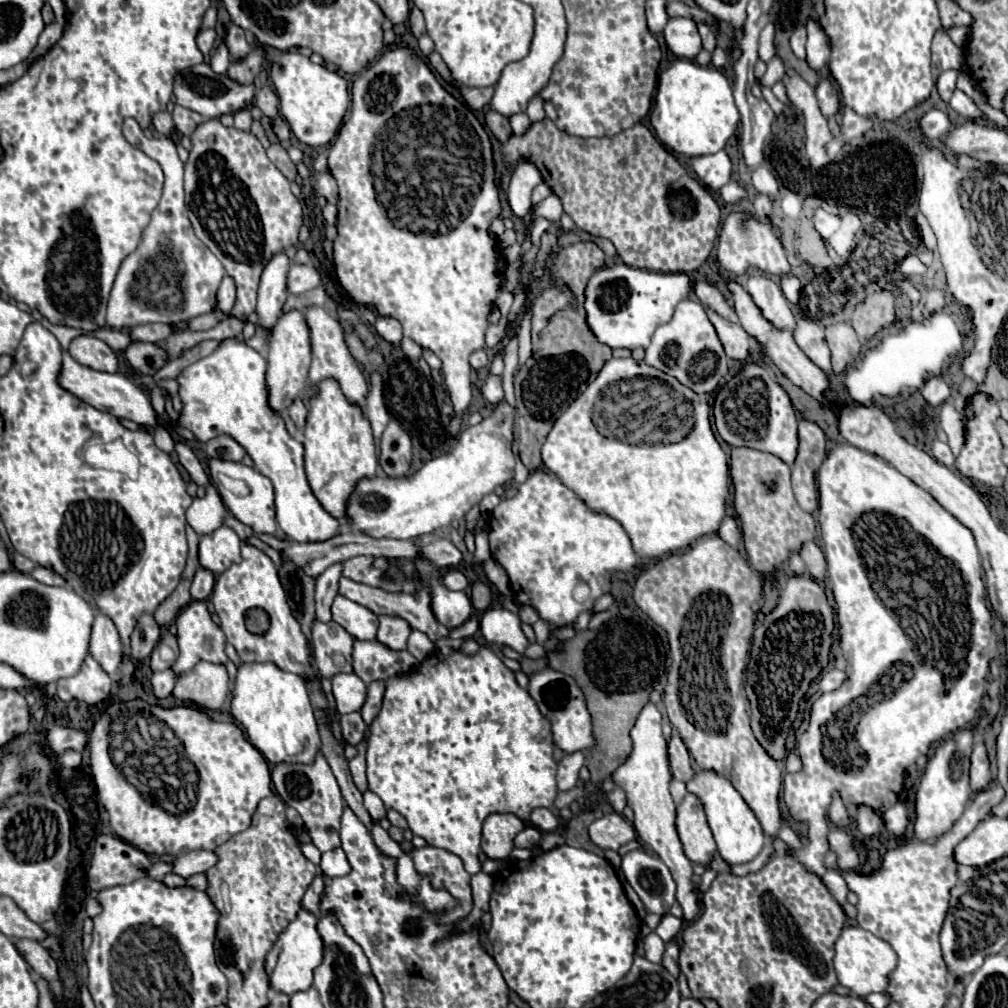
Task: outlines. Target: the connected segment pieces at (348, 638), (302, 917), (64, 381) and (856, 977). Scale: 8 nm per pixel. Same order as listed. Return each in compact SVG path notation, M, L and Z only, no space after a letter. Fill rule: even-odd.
M314 621L312 627L312 645L314 645L314 657L320 677L332 679L338 673L352 673L352 645L354 637L344 631L338 623L320 623ZM334 653L342 653L346 659L344 667L338 667L332 659Z
M300 911L298 917L278 937L272 951L268 951L268 959L264 965L264 969L268 971L268 985L270 989L280 991L284 995L306 991L308 987L312 987L312 971L320 963L322 963L322 939L316 931L316 917L308 911Z
M63 351L62 369L58 375L58 383L60 387L64 387L66 391L70 391L74 397L82 399L84 403L100 409L100 411L108 411L114 417L124 417L130 419L142 427L154 427L156 425L156 413L150 405L148 395L134 385L134 381L126 379L122 373L102 373L102 371L94 371L90 367L80 365L78 361L74 361L67 351Z
M844 927L838 941L836 941L836 955L834 955L834 969L838 975L840 985L848 987L852 995L866 997L870 993L884 993L888 987L888 973L896 967L896 953L894 949L872 935L862 927Z

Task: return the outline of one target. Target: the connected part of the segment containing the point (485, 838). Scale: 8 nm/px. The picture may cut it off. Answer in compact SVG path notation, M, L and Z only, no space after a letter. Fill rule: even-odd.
M488 815L482 827L482 849L492 859L508 859L514 837L524 829L516 815Z

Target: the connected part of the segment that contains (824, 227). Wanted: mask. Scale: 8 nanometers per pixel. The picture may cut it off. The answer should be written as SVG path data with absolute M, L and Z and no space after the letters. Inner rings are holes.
M818 209L818 211L816 211L814 223L816 223L816 229L822 233L824 239L830 239L830 235L840 227L840 219L838 219L836 215L826 213L824 209Z

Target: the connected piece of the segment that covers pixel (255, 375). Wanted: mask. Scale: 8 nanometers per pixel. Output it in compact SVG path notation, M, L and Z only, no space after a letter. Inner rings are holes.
M224 339L220 341L218 349L206 355L204 359L198 359L196 363L190 363L180 371L176 377L178 381L178 395L182 401L182 411L178 417L178 425L192 431L200 443L206 443L218 435L230 435L234 441L238 441L246 453L252 457L254 467L266 475L274 485L274 505L276 505L276 521L280 529L294 541L326 541L332 535L336 535L340 523L336 517L332 517L320 501L314 497L306 473L304 473L304 447L300 441L292 439L284 427L284 419L268 405L268 385L266 385L266 361L264 357L246 345L244 339Z

